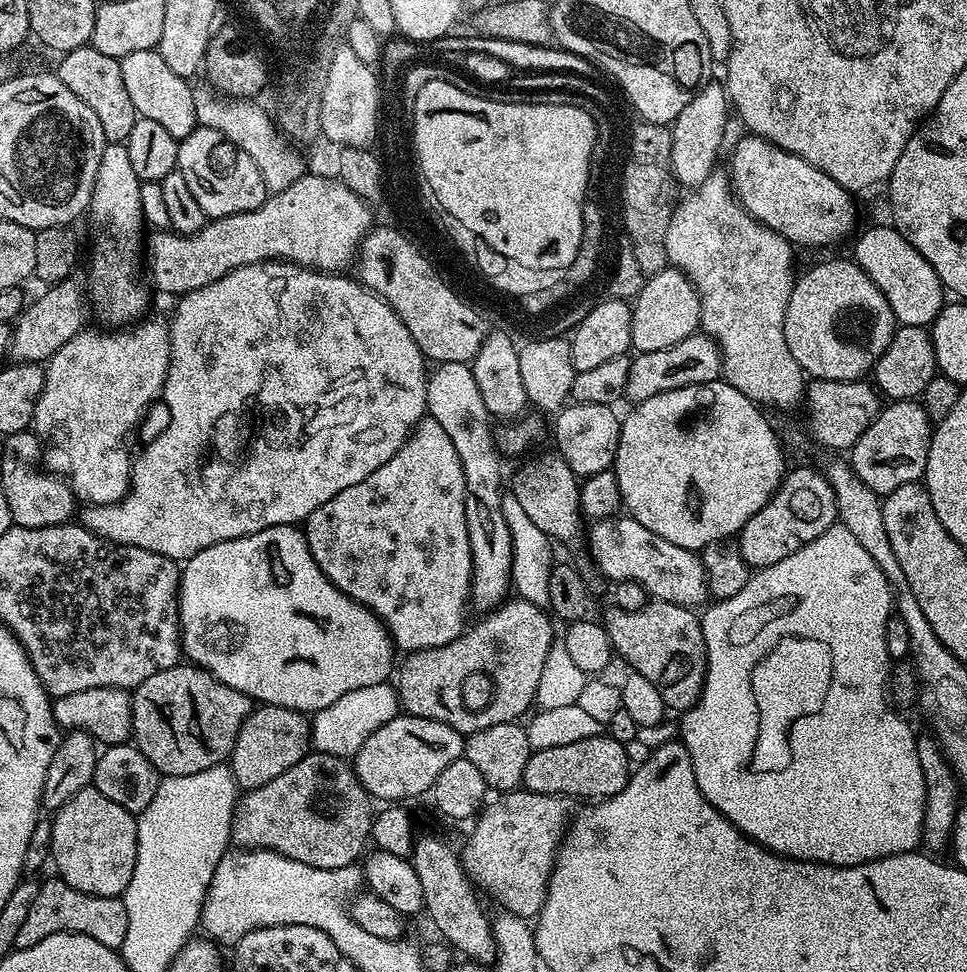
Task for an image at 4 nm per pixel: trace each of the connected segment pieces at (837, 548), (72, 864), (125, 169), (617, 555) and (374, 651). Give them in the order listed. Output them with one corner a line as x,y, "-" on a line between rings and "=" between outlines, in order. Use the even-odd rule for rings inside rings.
837,522
830,526
830,530
826,530
826,534
818,534
818,538
814,538
814,542
806,542
806,546
794,550
794,554
782,558
782,562
774,562
774,566
753,571
749,575
746,586
742,586
742,590
738,590
738,594
734,594
725,600
716,600
713,605
713,608
705,607
703,609
705,612
702,612
700,616
702,634
706,638
706,646
708,647
708,673
704,679
704,688
700,692
700,699
697,700
696,705
683,713
681,720
684,721
680,724
681,730
684,731
682,743
684,743
686,750
690,754
690,762
694,766
694,778
698,782
698,790
739,832
750,837
755,844
760,844
764,848
770,849
778,856
789,856
791,860
809,860
815,864
832,864
835,868
849,868
855,864
865,864
871,860
881,860
887,856
897,856
903,852
913,851
922,840
922,818
924,817
924,803
926,802
926,786
924,785
922,766
918,766
917,733
915,731
912,732
911,726
899,716
898,713
900,712
890,703
890,661
886,650
886,622
893,619
894,616
894,593
886,574
882,574
882,570
878,568
878,562
874,562
874,558
870,558
870,554
866,554
866,549
858,543
858,538
854,538
854,534
850,534
850,530
846,530
844,524
=
89,786
55,809
51,821
50,860
60,871
59,879
74,886
74,890
82,890
82,894
123,897
134,874
137,817
=
105,143
102,150
102,162
98,162
98,178
92,191
92,201
88,212
96,224
105,224
112,240
100,240
92,252
92,269
88,272
90,300
96,303
100,316
109,320
112,326
128,326
139,321
148,308
147,283
140,281
142,268
136,265
136,247
141,247
140,228
145,227
142,214
140,186
142,181
134,174
134,165
130,162
127,143
=
617,514
611,520
597,520
591,527
586,532
588,552
608,582
638,582
652,600
674,602
683,608
695,609
696,604
703,605
709,599
706,570
693,549
674,546
674,542
658,538
658,534
646,530
642,522
627,514
=
290,524
270,526
249,536
206,546
206,550
194,554
186,561
180,573
180,646
183,655
191,663
197,668
205,668
214,678
218,678
218,682
252,697
253,701
261,705
273,704
305,714
322,711
326,706
330,706
330,702
338,702
342,694
350,694
350,690
383,684
389,679
388,675
391,672
393,675
394,672
394,664
392,668
394,645
384,621
379,616
375,616
366,606
359,604
357,600
351,600
345,592
338,590
338,586
334,586
326,578
326,574
322,574
318,562
314,562
310,554
310,546
306,542
303,531

